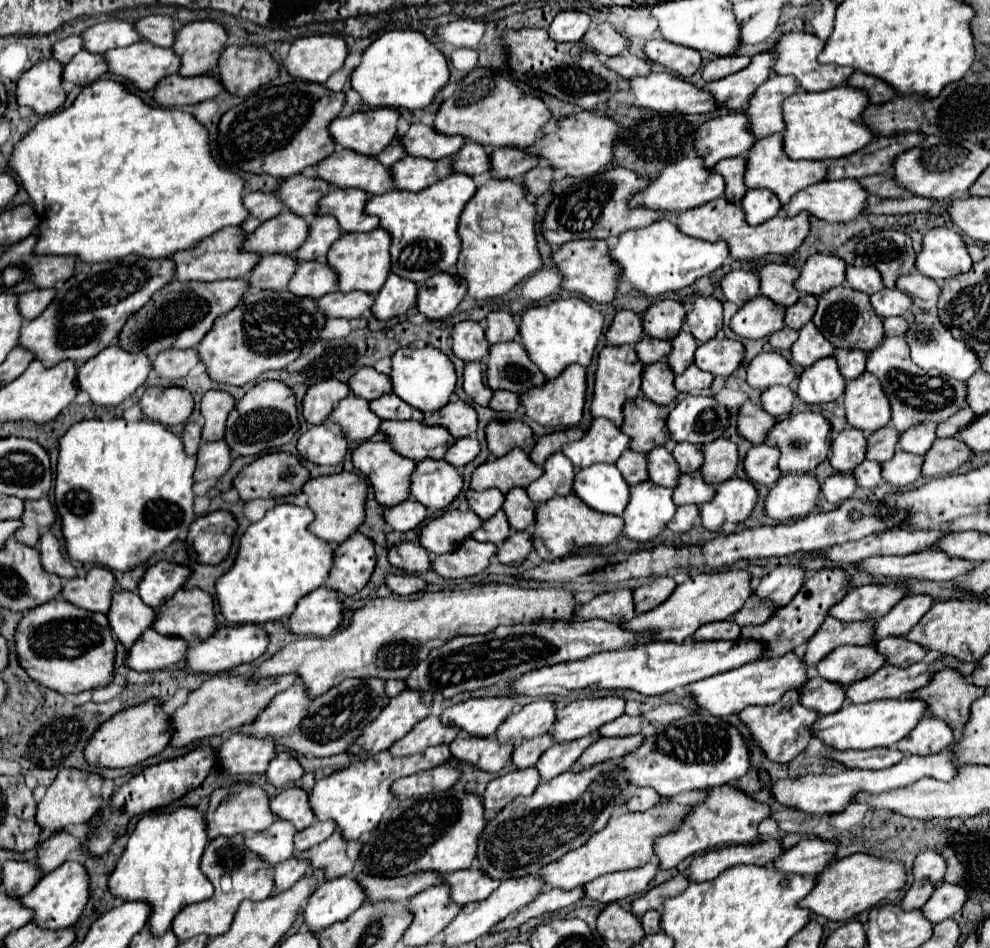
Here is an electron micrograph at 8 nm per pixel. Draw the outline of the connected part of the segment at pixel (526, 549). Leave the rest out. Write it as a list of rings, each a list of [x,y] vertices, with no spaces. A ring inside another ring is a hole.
[[[512,532],[510,538],[498,546],[498,560],[508,566],[520,566],[528,554],[534,550],[532,546],[532,532]]]

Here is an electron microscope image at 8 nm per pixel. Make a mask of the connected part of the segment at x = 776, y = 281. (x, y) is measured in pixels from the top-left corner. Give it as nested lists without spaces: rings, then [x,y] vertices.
[[[768,264],[760,272],[760,292],[776,304],[792,306],[798,302],[800,292],[794,290],[794,280],[800,270],[788,264]]]

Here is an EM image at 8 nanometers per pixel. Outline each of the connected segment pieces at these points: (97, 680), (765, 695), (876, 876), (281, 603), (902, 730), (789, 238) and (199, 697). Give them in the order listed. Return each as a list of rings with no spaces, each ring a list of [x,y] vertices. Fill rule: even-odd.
[[[60,596],[54,598],[52,602],[46,602],[44,606],[38,606],[36,610],[30,610],[20,620],[16,628],[16,650],[20,664],[28,672],[28,676],[60,694],[80,694],[86,690],[96,690],[106,686],[114,676],[116,636],[110,628],[106,614],[80,610],[76,606],[70,606],[70,602],[64,602],[64,598]]]
[[[788,652],[782,658],[762,658],[756,662],[748,662],[736,670],[692,682],[690,686],[686,686],[686,694],[696,702],[700,710],[706,710],[712,716],[728,716],[744,710],[746,706],[774,704],[782,698],[784,692],[798,690],[806,680],[808,676],[802,658],[798,658],[794,652]]]
[[[852,854],[848,858],[832,862],[828,870],[818,876],[816,888],[804,900],[800,900],[800,906],[814,910],[814,914],[826,916],[828,920],[842,922],[878,906],[890,892],[902,890],[906,886],[906,880],[908,876],[904,870],[904,862],[900,860],[878,858],[872,854]]]
[[[290,502],[266,512],[260,522],[248,526],[240,540],[234,566],[216,582],[220,612],[236,624],[266,624],[290,618],[302,596],[320,588],[332,568],[334,546],[308,530],[314,512]]]
[[[904,698],[904,700],[878,700],[868,704],[848,704],[842,706],[836,714],[818,718],[812,724],[812,736],[820,738],[826,746],[834,750],[870,750],[882,746],[894,746],[918,724],[926,714],[926,704],[922,700]]]
[[[716,198],[716,202],[706,202],[696,210],[680,212],[678,228],[682,234],[708,240],[708,242],[716,242],[722,238],[724,242],[728,242],[728,250],[734,260],[754,260],[768,254],[792,254],[796,246],[800,246],[810,232],[808,214],[798,214],[796,218],[774,216],[760,226],[748,226],[740,206],[726,202],[726,198]]]
[[[228,674],[208,678],[206,682],[200,684],[198,690],[190,692],[186,702],[170,716],[170,726],[172,726],[170,746],[184,748],[192,742],[218,736],[226,730],[244,728],[248,722],[254,722],[254,718],[264,710],[264,706],[268,706],[270,698],[284,692],[296,680],[298,678],[294,674],[276,676],[276,678],[268,678],[260,682],[250,682],[246,676],[228,676]]]

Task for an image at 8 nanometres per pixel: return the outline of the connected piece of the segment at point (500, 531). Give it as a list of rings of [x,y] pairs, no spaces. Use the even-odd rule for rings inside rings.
[[[500,510],[500,512],[496,512],[490,520],[486,520],[486,522],[482,524],[482,528],[478,528],[478,530],[472,534],[472,538],[478,540],[478,542],[492,542],[492,544],[498,546],[500,542],[504,542],[504,538],[508,538],[510,532],[512,532],[512,530],[510,530],[508,518],[506,518],[506,514]]]

